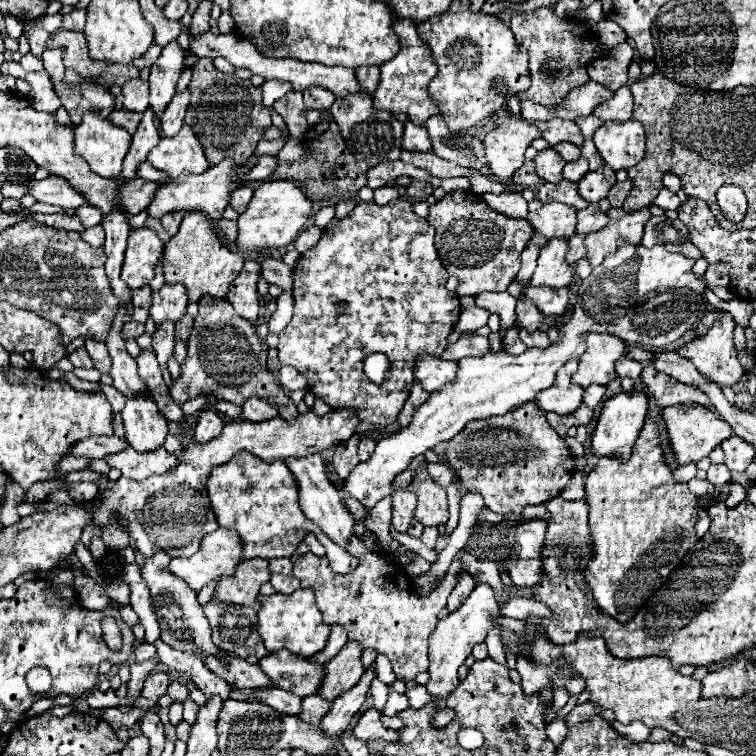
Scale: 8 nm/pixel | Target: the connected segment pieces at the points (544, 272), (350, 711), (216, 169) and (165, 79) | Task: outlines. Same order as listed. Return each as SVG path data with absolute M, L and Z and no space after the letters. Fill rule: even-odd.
M564 238L548 240L548 244L540 250L538 266L534 270L530 286L552 286L552 288L570 286L574 280L574 268L566 264L564 258L566 252L568 240Z
M370 664L370 668L366 668L366 672L362 674L360 682L332 702L332 710L322 718L322 724L320 724L328 738L336 738L346 732L350 720L364 704L374 678L376 678L376 664Z
M256 154L246 160L244 164L238 164L238 162L232 162L232 160L222 160L220 164L216 166L210 166L206 172L202 174L190 174L190 176L184 176L184 178L174 178L170 180L168 184L162 184L156 198L152 200L152 204L148 206L148 214L150 216L156 216L156 218L162 218L164 214L168 212L192 212L192 210L198 210L198 212L204 212L206 216L210 216L212 220L220 220L222 218L222 212L224 208L228 206L230 202L230 194L236 186L242 186L246 182L246 174L258 164L260 158L256 158Z
M172 42L164 46L160 58L154 62L150 72L150 108L156 114L156 122L160 122L160 114L170 104L172 96L176 94L176 82L184 70L184 52L182 48Z

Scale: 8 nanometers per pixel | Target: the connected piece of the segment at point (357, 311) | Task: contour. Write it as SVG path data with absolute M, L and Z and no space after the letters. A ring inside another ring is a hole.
M398 198L394 202L388 202L386 206L378 206L376 202L360 202L346 218L342 220L330 220L328 226L324 228L322 232L322 238L318 242L318 246L314 246L312 250L304 252L296 266L294 266L294 318L292 322L278 334L280 342L278 342L278 360L280 364L288 364L288 366L294 366L302 376L306 376L308 380L308 390L314 394L314 396L320 396L326 400L326 404L330 404L332 408L356 408L358 416L362 422L372 422L372 424L390 424L398 418L404 402L408 400L408 394L410 394L410 386L414 382L414 360L420 356L420 354L432 354L432 356L440 356L448 342L448 334L454 330L454 324L456 324L456 318L460 316L462 308L460 308L460 302L458 302L458 294L456 292L450 292L446 288L446 280L450 278L450 274L446 272L446 268L442 266L440 258L438 258L438 252L436 252L436 246L434 246L434 230L432 226L426 222L426 218L420 218L414 214L412 210L412 204L406 200L406 198ZM344 302L344 310L340 312L336 306ZM374 352L382 352L386 354L388 362L390 362L390 370L384 378L382 384L372 384L364 370L362 370L362 364L364 360L374 354Z

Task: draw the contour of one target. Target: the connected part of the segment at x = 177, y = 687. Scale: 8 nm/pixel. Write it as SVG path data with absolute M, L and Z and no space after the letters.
M172 682L170 688L168 688L168 696L170 696L172 700L184 704L186 698L188 698L188 688L186 688L184 684L180 684L180 682Z

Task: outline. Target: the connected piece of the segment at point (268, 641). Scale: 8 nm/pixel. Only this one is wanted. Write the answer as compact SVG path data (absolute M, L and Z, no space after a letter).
M296 590L294 594L274 594L274 596L260 596L260 612L258 612L258 634L264 640L264 646L272 652L280 648L288 648L294 654L302 656L314 656L320 650L324 650L328 636L330 636L330 626L324 624L322 614L316 606L312 590Z

